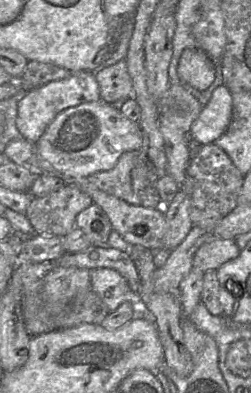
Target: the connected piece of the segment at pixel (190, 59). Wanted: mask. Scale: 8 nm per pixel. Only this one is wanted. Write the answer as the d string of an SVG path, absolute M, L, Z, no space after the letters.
M187 47L179 58L177 72L182 82L204 91L215 79L216 66L201 48Z

